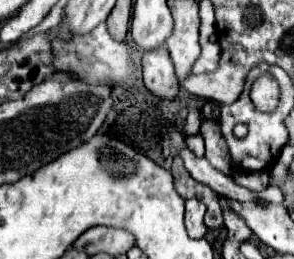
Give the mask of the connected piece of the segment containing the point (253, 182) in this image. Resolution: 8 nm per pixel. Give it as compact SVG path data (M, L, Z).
M237 172L235 182L249 188L249 190L263 190L269 186L269 174L247 174L247 172Z

